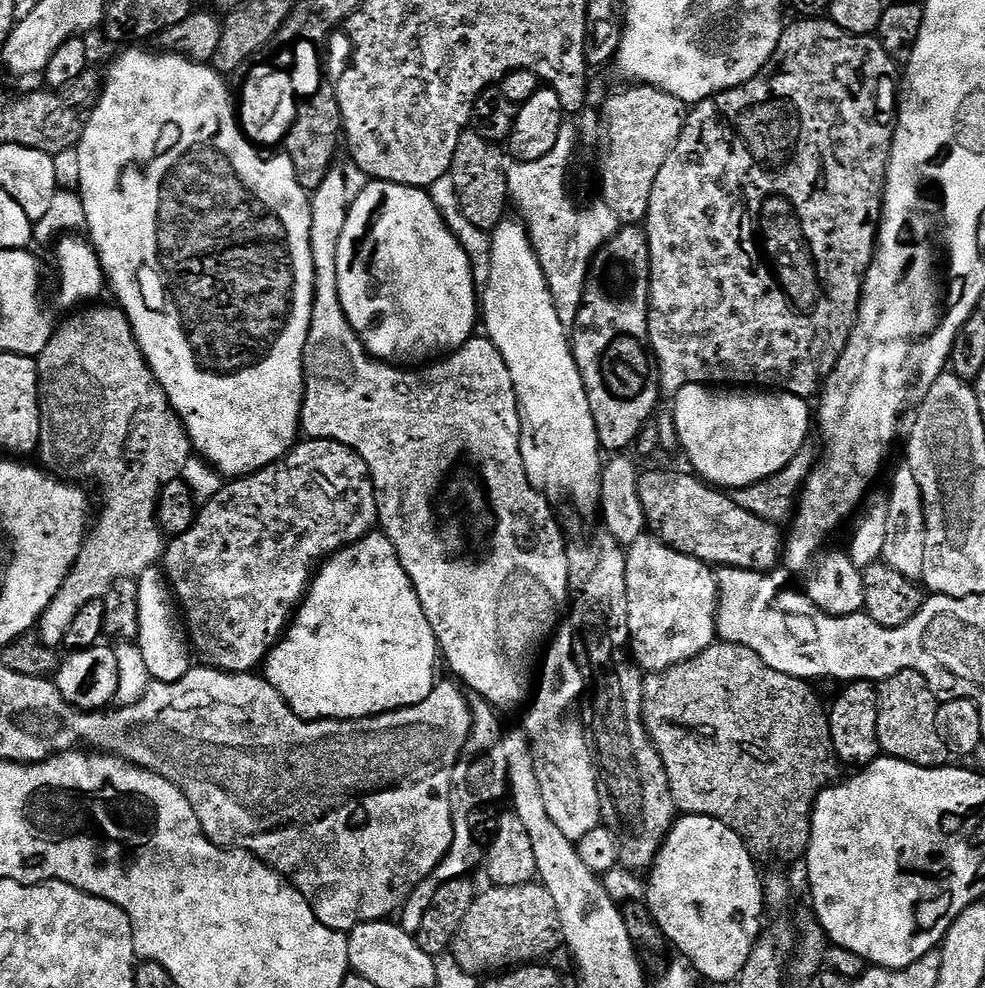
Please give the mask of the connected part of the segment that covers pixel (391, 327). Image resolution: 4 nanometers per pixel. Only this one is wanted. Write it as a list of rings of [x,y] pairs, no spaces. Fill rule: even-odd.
[[[369,180],[368,185],[351,201],[346,226],[338,242],[336,261],[338,262],[338,294],[342,302],[342,310],[346,310],[346,318],[358,334],[358,338],[364,343],[364,349],[368,351],[369,356],[393,366],[424,366],[437,358],[457,352],[467,340],[473,339],[475,332],[472,331],[478,328],[478,282],[472,273],[472,263],[466,250],[462,250],[458,238],[454,238],[454,234],[446,226],[438,206],[434,206],[431,195],[425,189],[402,186],[385,180]]]

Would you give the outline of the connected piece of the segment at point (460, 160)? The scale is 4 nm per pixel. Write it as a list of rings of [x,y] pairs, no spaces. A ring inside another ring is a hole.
[[[469,130],[458,142],[458,150],[452,163],[450,175],[454,178],[456,192],[460,195],[462,214],[466,214],[466,218],[474,222],[474,226],[478,226],[486,233],[491,233],[509,215],[509,165],[504,162],[503,151],[505,152],[505,149],[501,145],[491,144],[476,131]]]

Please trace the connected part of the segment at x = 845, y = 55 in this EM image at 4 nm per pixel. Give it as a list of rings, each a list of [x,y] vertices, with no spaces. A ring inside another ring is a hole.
[[[800,18],[797,24],[789,23],[780,35],[778,46],[774,50],[768,65],[752,80],[739,84],[725,92],[701,100],[689,111],[688,120],[684,124],[682,134],[670,154],[666,158],[666,166],[658,170],[658,178],[654,181],[654,194],[650,194],[650,206],[646,231],[648,234],[648,249],[650,250],[650,290],[648,291],[648,343],[660,374],[660,391],[664,394],[681,392],[691,384],[705,386],[751,386],[756,390],[779,390],[795,396],[812,398],[823,389],[828,381],[828,375],[836,368],[836,363],[842,358],[846,346],[850,342],[850,334],[856,325],[860,313],[860,291],[864,288],[864,276],[872,264],[872,255],[876,252],[876,234],[880,226],[880,213],[884,211],[884,186],[888,183],[888,163],[892,153],[892,139],[896,133],[896,113],[898,111],[898,64],[889,56],[888,51],[880,44],[875,35],[855,36],[842,30],[830,18]]]

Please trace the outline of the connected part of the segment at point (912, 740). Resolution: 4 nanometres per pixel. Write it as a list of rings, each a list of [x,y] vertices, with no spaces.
[[[900,671],[889,679],[881,681],[877,685],[878,712],[877,712],[877,740],[881,751],[892,756],[896,760],[910,762],[912,765],[923,768],[945,767],[952,758],[952,753],[942,741],[942,736],[937,728],[937,710],[940,701],[929,688],[929,683],[922,674],[917,671]]]

